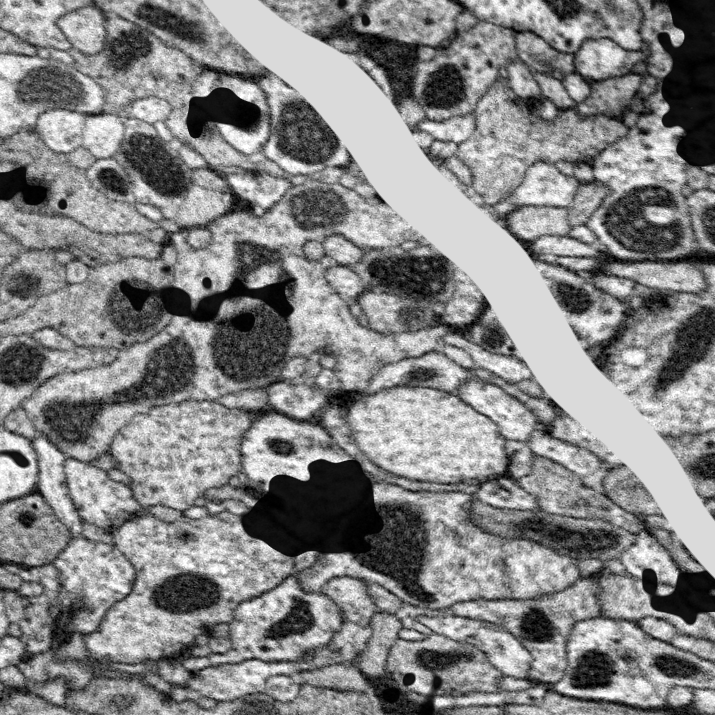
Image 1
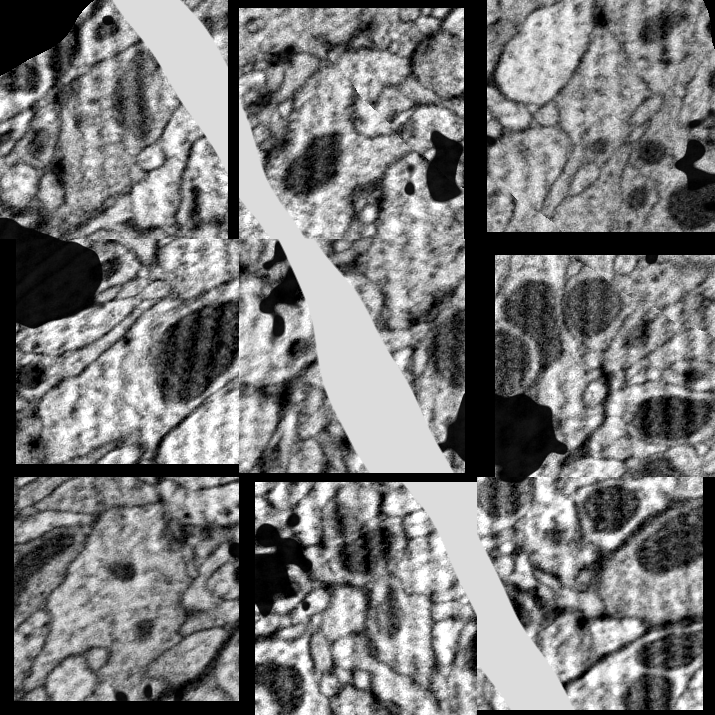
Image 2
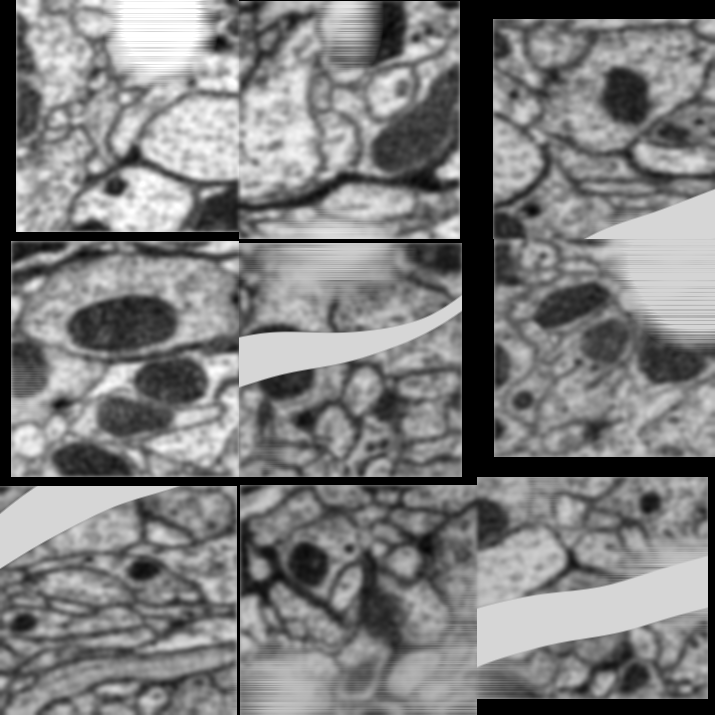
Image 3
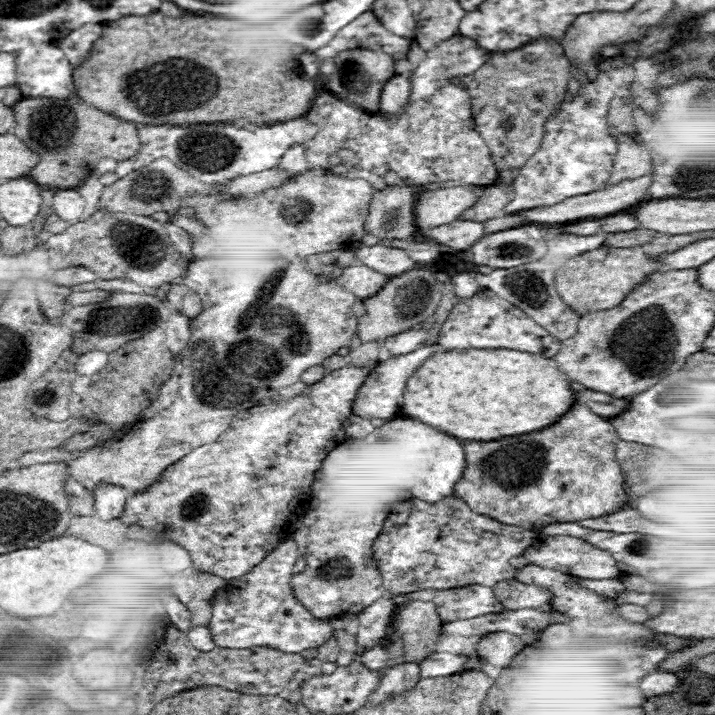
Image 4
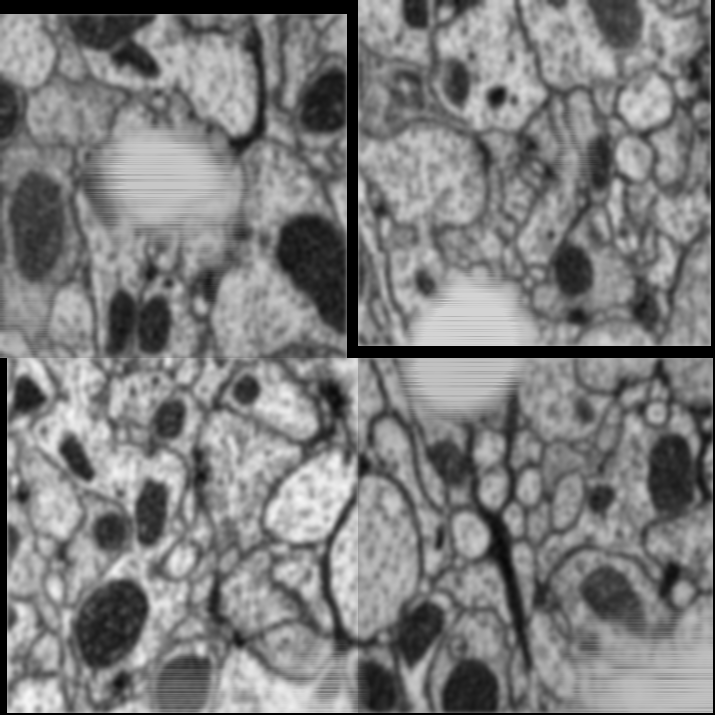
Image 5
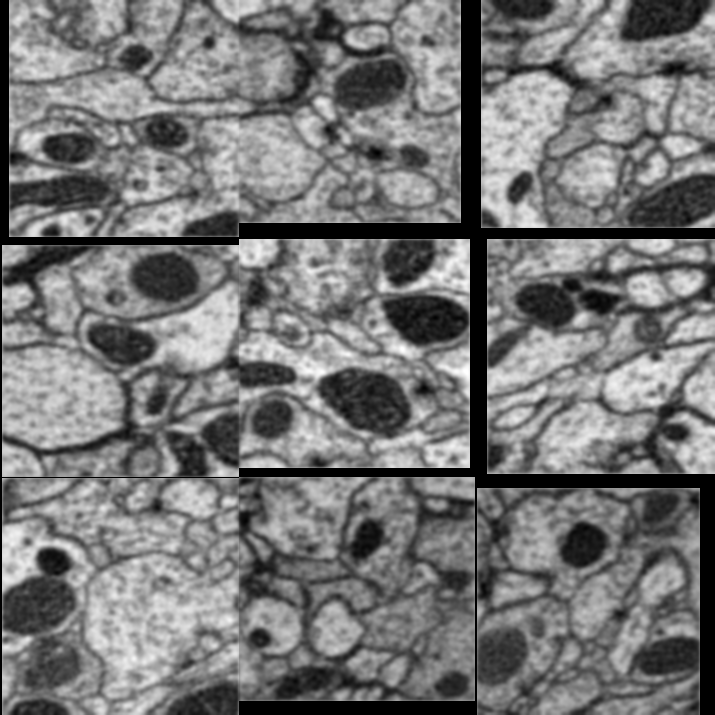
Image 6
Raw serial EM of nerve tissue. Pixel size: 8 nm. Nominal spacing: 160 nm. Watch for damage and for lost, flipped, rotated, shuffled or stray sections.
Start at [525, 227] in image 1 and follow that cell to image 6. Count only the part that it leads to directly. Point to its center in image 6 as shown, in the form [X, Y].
[406, 188]

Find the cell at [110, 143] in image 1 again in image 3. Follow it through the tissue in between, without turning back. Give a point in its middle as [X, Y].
[30, 440]

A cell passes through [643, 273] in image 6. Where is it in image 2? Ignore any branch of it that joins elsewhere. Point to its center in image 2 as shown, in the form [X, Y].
[400, 502]

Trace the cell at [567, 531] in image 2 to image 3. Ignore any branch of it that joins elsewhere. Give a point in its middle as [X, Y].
[201, 446]

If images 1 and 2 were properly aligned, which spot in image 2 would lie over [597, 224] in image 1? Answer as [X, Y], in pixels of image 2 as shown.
[298, 657]

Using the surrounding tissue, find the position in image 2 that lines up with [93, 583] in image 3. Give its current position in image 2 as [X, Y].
[66, 339]

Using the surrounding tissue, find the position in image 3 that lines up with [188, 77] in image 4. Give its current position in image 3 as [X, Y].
[155, 315]

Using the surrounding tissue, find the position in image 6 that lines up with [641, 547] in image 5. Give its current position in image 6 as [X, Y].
[448, 108]

